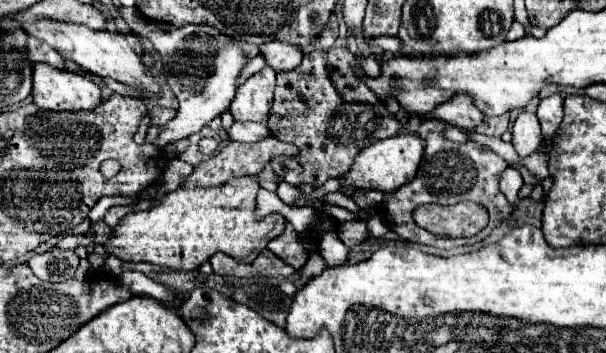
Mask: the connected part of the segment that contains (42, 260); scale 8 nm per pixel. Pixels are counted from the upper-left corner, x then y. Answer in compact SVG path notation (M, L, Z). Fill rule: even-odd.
M52 248L42 254L34 254L28 260L28 266L32 272L46 280L46 282L64 282L70 280L80 264L80 258L76 256L74 250L62 250L62 248Z

